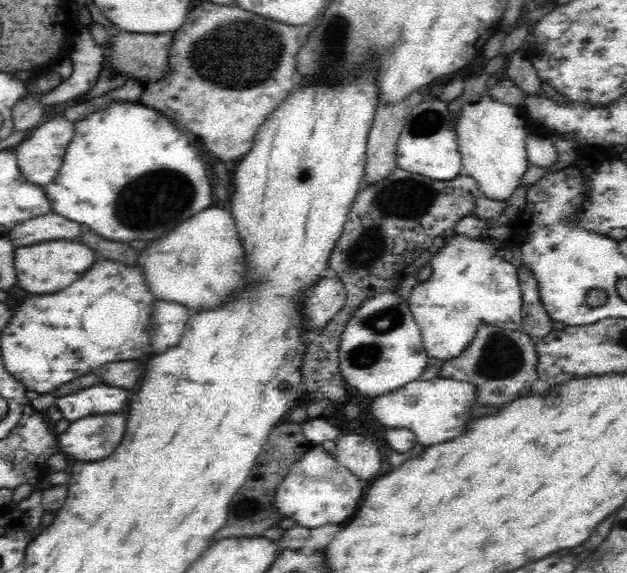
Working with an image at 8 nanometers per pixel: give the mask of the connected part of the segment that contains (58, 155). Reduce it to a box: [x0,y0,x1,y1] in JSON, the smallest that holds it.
[16,114,74,186]

